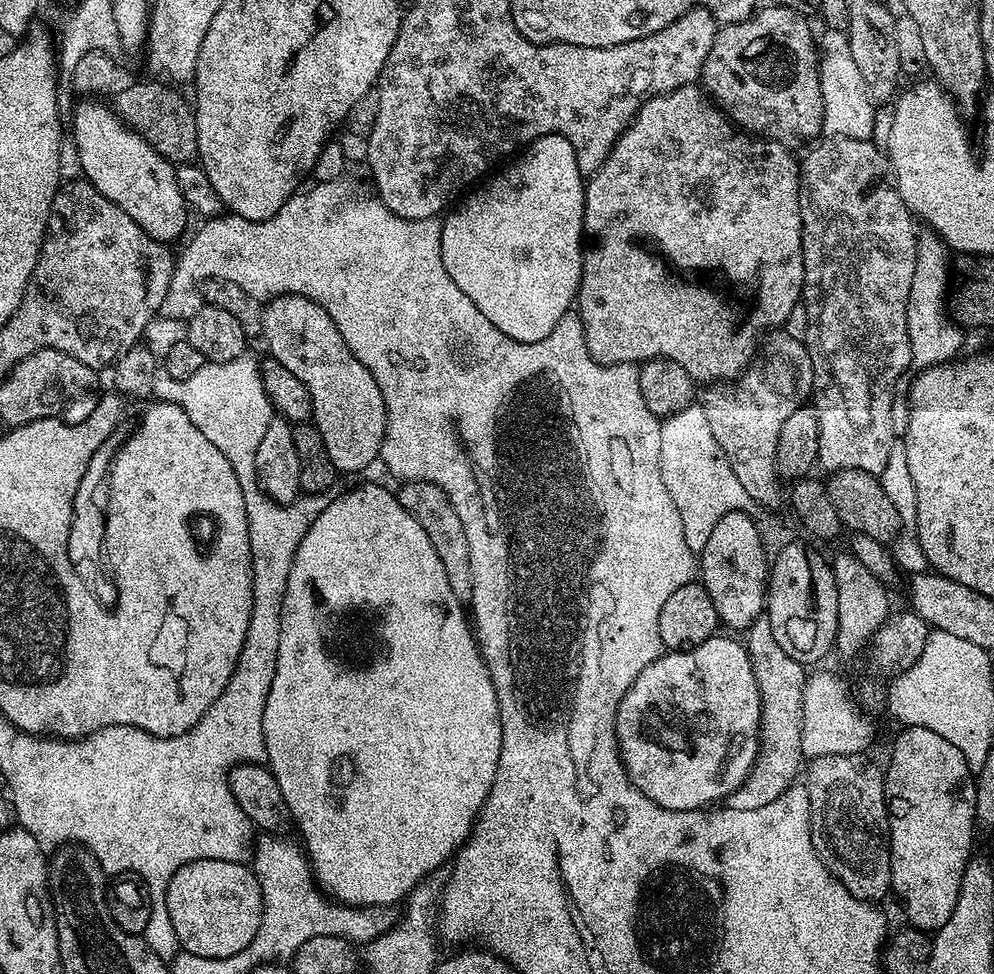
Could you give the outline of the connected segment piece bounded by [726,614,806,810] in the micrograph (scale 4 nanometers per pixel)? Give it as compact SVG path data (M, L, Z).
M768 615L759 616L758 619L746 630L746 647L750 666L754 670L754 680L758 682L758 694L760 695L760 753L756 755L754 766L748 777L726 798L726 807L730 810L755 810L761 806L767 806L778 798L790 785L797 783L802 765L806 757L802 750L802 694L804 693L804 681L806 679L805 665L800 664L786 650L782 650L778 638L774 638L774 626L770 626Z

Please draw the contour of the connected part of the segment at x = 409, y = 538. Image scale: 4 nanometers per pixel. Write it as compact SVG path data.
M364 484L361 488L352 488L340 497L329 499L326 510L318 514L318 518L310 521L306 534L294 554L294 562L290 566L290 578L286 578L286 598L282 602L282 638L278 638L278 666L274 670L274 682L270 682L270 694L266 698L266 710L262 714L262 730L266 738L268 758L267 767L272 769L272 777L278 782L278 790L282 790L282 798L288 807L291 823L296 823L300 831L303 851L308 857L312 875L325 896L338 904L352 904L356 908L387 908L396 906L400 899L411 897L419 880L425 880L431 872L439 872L455 857L460 847L466 843L472 828L476 825L476 817L480 808L490 794L490 786L494 782L494 774L498 770L498 754L502 750L502 722L498 710L498 698L492 685L492 677L484 665L484 658L480 655L480 646L476 642L473 629L470 627L469 617L466 615L465 605L450 590L450 582L446 578L446 570L442 561L434 550L430 538L426 538L426 530L418 526L418 522L398 502L395 491L383 488L380 484Z

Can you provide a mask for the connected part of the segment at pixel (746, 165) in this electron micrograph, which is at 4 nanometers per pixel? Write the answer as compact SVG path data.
M687 84L675 88L672 92L663 92L661 96L651 96L649 100L638 109L632 123L621 136L616 139L616 144L610 150L606 162L592 176L587 177L584 185L584 257L582 258L582 278L580 288L576 292L574 301L575 311L584 323L584 337L588 352L600 364L627 364L639 365L645 360L669 360L678 362L686 374L700 386L712 386L717 382L731 382L744 373L745 368L752 363L758 352L758 341L769 330L779 329L787 325L790 310L801 303L804 290L804 251L802 250L802 214L800 213L800 165L797 157L792 157L793 149L779 140L769 140L759 134L749 134L741 130L716 107L715 103L696 84Z

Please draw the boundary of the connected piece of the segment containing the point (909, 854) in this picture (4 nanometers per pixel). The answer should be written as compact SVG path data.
M904 726L899 730L901 732L897 734L896 741L892 744L892 753L888 756L888 768L886 764L883 769L884 800L888 803L888 849L890 850L890 874L892 875L890 892L893 897L896 895L900 899L900 904L904 907L904 916L908 919L905 921L911 927L920 929L921 932L932 934L947 922L950 914L954 914L954 906L958 902L958 894L962 886L962 874L966 870L968 861L974 852L974 849L972 849L972 831L978 828L976 819L976 782L974 774L970 770L966 758L962 758L962 750L958 750L958 746L954 746L951 742L946 742L946 738L934 734L934 730L926 730L922 726L914 726L913 728Z

